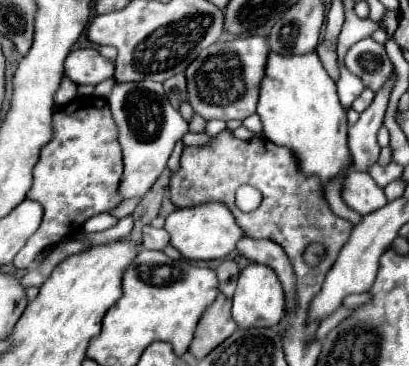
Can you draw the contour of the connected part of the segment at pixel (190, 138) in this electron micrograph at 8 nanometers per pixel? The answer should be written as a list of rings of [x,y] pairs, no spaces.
[[[187,132],[182,138],[184,147],[200,146],[209,143],[213,140],[213,137],[208,136],[206,133],[193,133]]]

